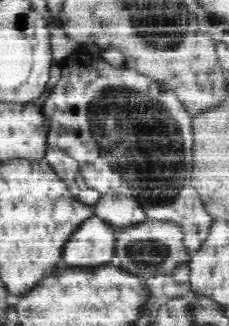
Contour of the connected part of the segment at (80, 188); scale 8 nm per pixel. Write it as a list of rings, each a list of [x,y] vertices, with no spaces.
[[[49,146],[44,157],[65,180],[72,195],[77,195],[77,199],[81,199],[83,203],[96,204],[101,197],[101,193],[93,189],[82,176],[81,167],[78,161],[75,161],[65,149],[57,146]]]

